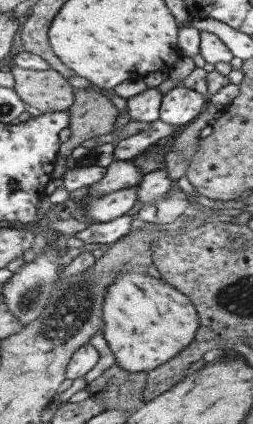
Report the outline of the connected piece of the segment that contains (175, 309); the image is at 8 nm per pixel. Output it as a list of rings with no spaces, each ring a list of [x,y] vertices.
[[[122,272],[119,280],[110,288],[105,295],[104,321],[104,336],[116,355],[118,365],[131,373],[150,372],[176,358],[181,351],[192,345],[201,325],[197,307],[191,303],[187,295],[169,285],[163,285],[155,277],[140,272]]]

